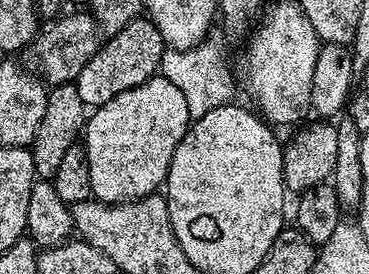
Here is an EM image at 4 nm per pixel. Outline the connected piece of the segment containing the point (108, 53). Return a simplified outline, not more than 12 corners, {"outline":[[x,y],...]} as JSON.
{"outline":[[139,16],[109,35],[76,83],[87,108],[144,84],[167,50]]}

